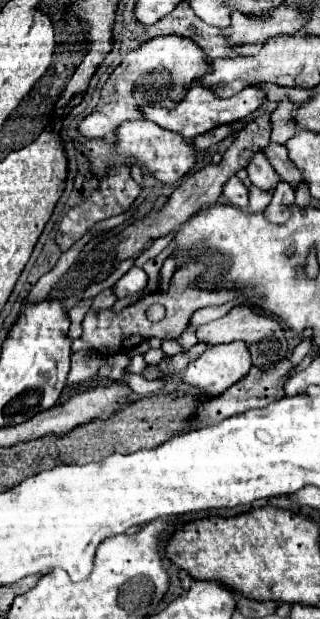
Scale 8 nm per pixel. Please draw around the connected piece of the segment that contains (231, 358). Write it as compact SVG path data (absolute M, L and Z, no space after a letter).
M237 340L231 344L209 346L197 360L193 360L185 368L181 380L213 398L231 388L231 384L243 380L249 368L251 354L247 352L247 344Z

